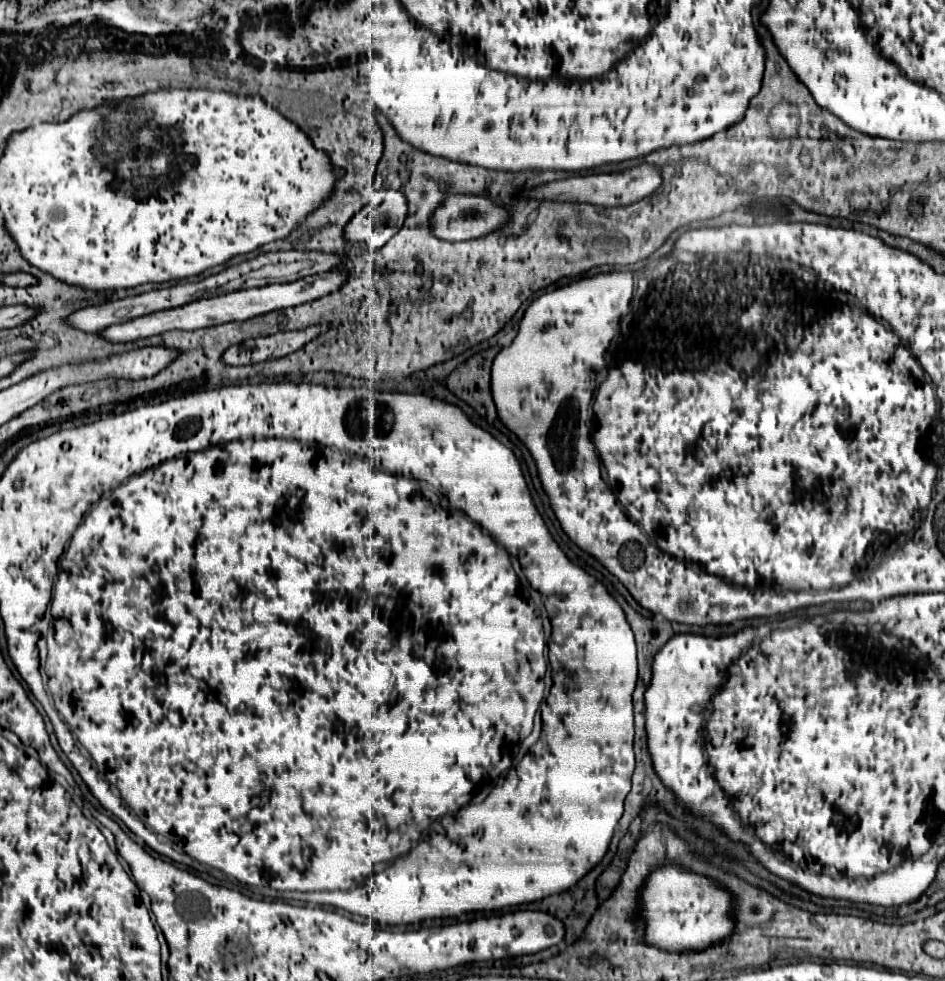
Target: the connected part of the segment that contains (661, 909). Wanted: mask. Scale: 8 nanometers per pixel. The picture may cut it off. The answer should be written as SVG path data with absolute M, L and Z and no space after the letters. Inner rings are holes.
M677 865L657 867L647 877L641 901L641 917L647 923L647 943L669 951L703 949L733 931L733 919L729 915L733 901L731 893L717 889L709 879L689 873Z

